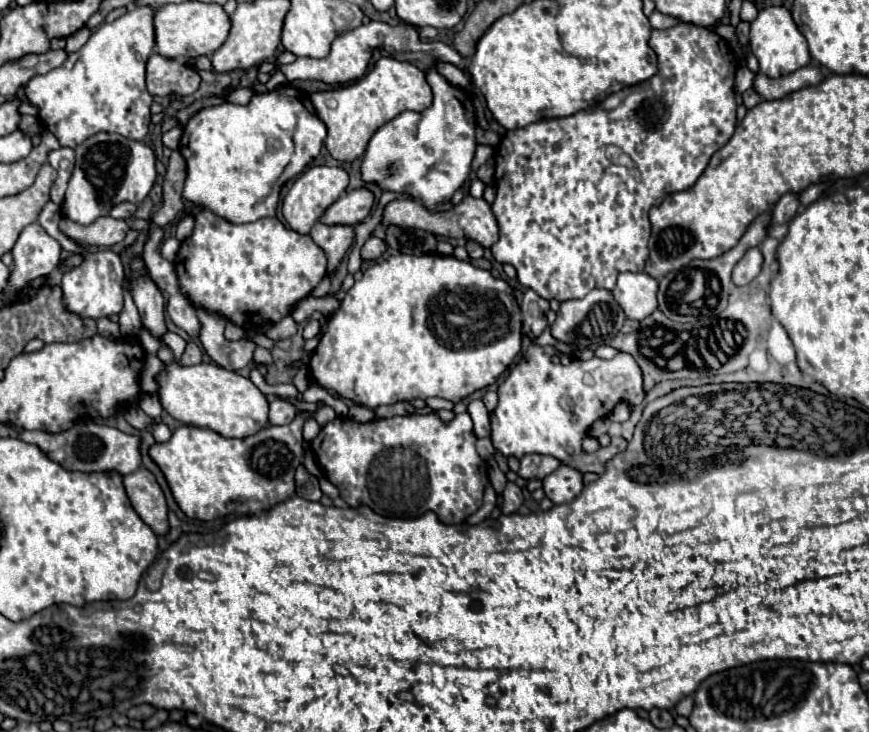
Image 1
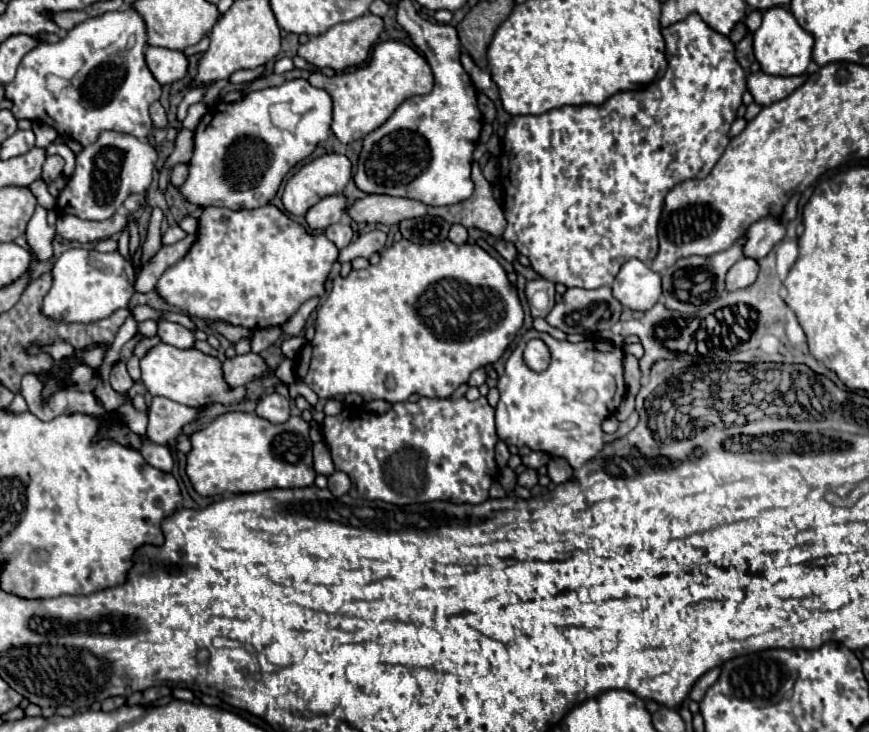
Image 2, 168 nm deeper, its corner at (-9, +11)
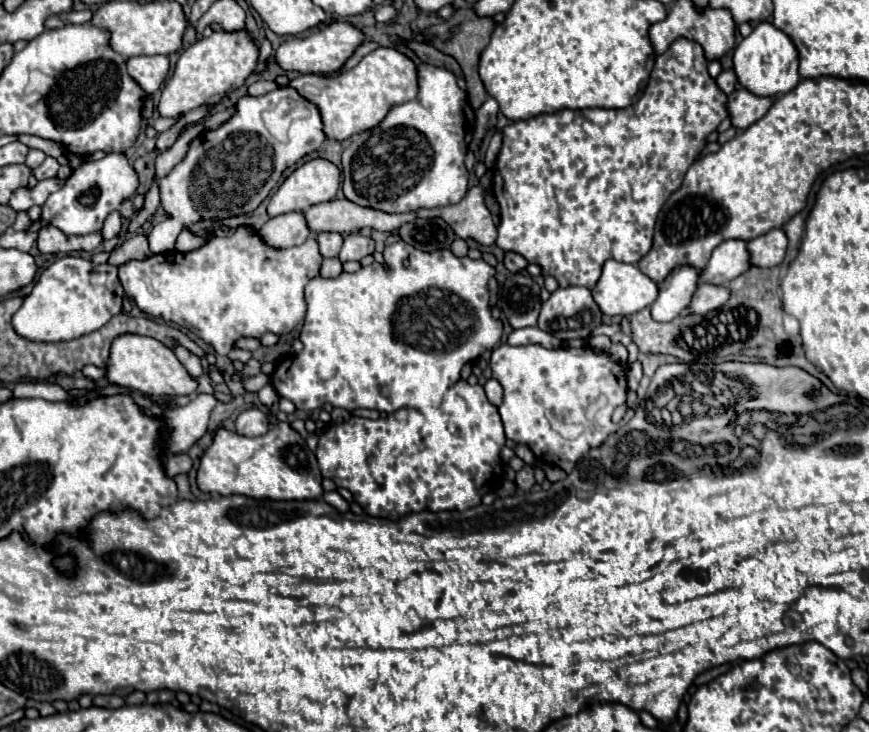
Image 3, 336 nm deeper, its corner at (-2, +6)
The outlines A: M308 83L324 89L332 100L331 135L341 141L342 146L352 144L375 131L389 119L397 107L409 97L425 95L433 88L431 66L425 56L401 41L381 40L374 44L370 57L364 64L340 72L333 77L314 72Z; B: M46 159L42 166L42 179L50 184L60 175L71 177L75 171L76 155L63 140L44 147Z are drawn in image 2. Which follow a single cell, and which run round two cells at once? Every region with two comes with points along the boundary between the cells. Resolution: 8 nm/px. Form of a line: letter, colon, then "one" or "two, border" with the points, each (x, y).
A: one
B: two, border (46, 156), (58, 154), (64, 160), (62, 174)

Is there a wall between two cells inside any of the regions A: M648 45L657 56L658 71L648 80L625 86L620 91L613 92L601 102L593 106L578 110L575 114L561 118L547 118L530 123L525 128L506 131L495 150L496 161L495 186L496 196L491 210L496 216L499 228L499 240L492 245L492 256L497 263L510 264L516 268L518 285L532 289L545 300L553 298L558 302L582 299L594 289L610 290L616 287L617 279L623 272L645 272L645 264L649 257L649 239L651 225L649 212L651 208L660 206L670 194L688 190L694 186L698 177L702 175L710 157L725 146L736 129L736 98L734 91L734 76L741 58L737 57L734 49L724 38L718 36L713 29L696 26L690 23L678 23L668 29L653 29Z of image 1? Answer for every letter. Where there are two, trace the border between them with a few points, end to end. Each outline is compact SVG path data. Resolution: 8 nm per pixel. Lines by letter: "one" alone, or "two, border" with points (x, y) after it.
A: one

